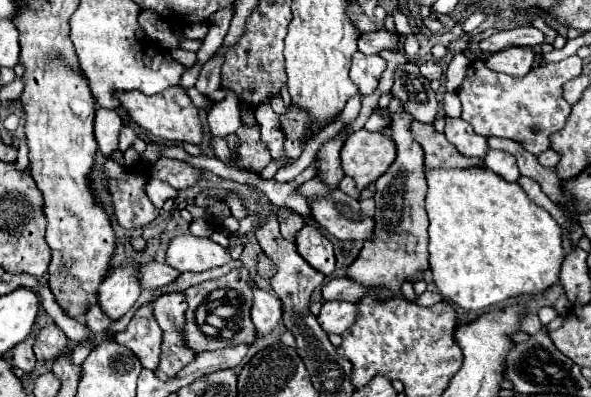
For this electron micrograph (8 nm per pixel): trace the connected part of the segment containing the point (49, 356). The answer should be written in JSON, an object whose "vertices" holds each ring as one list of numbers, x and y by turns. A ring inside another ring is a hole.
{"vertices":[[55,323,45,325,35,337,35,357,39,361,53,361,61,353,69,351,67,343,67,335]]}

